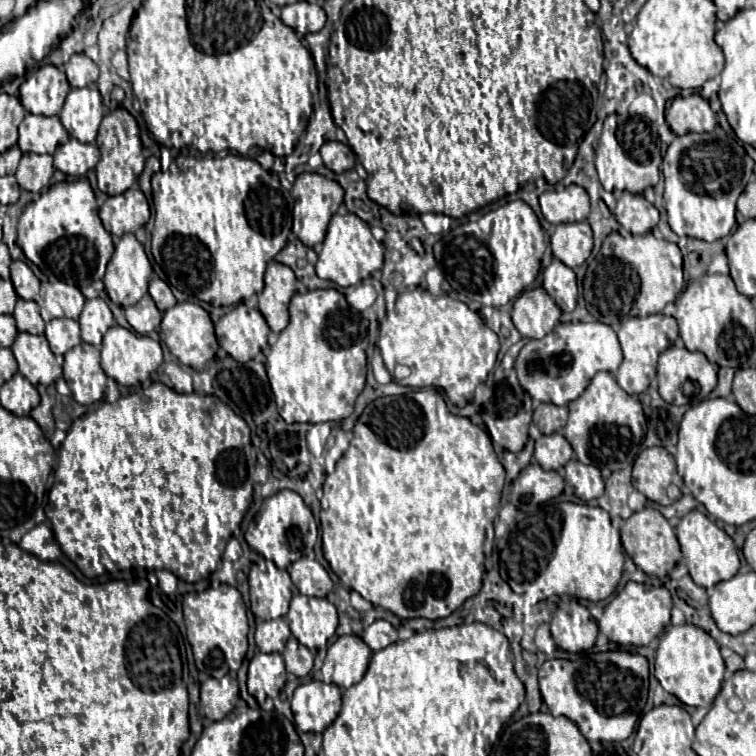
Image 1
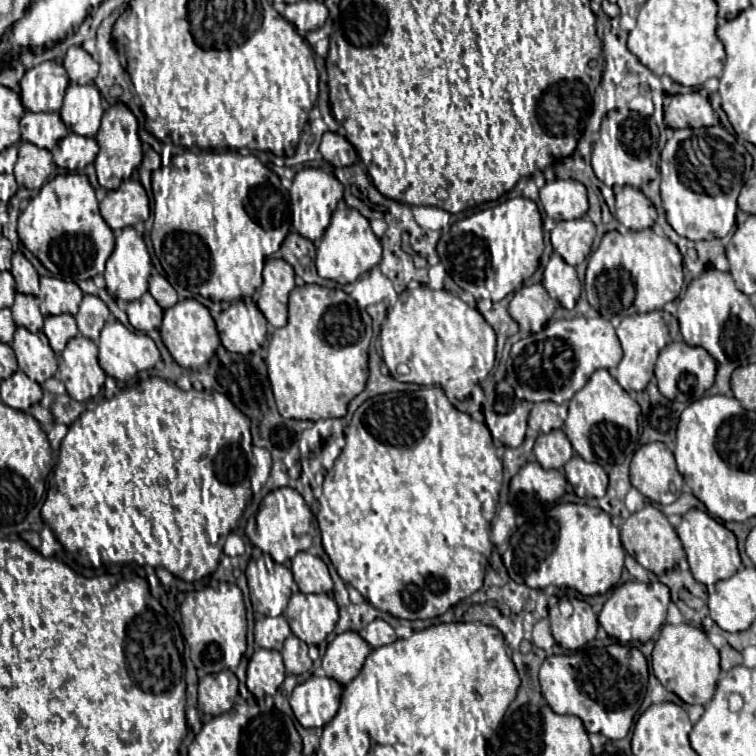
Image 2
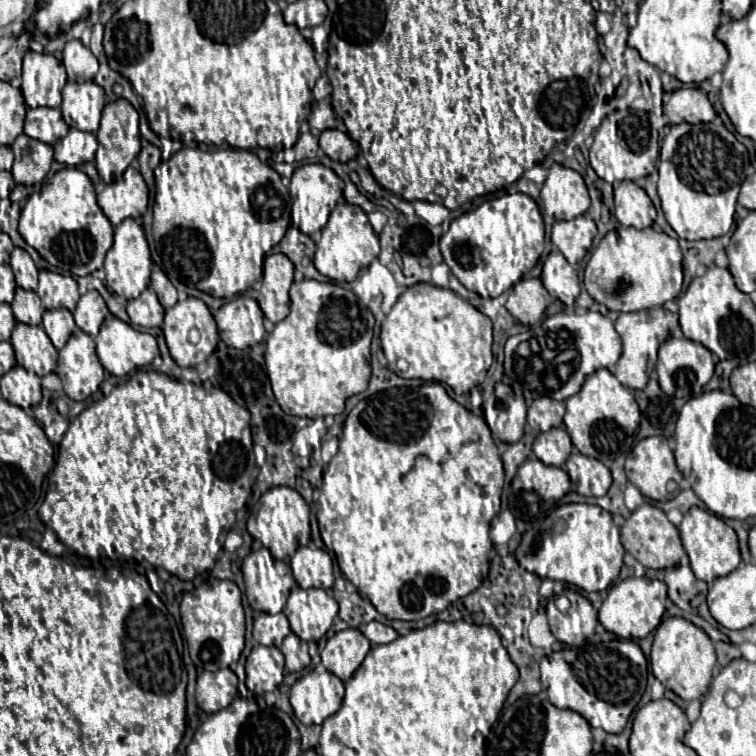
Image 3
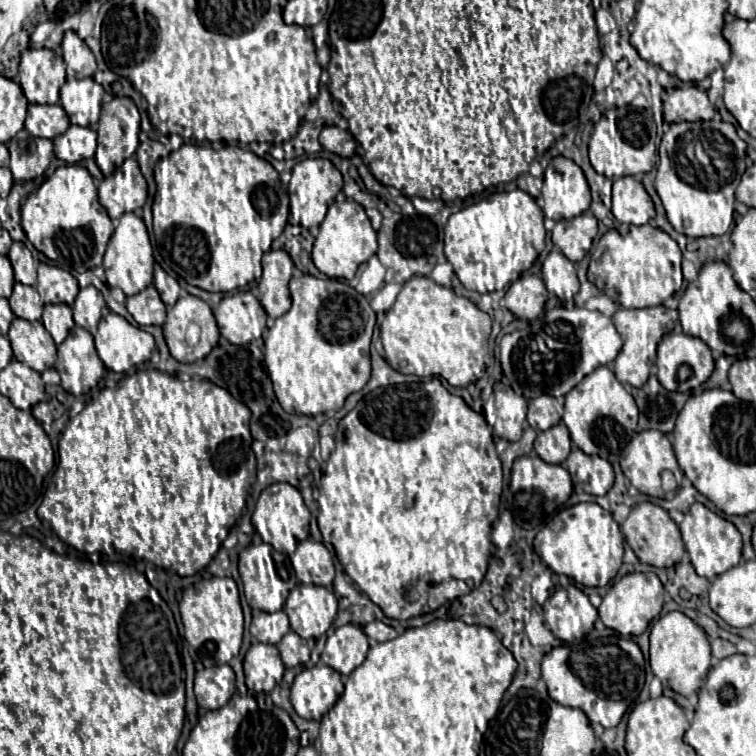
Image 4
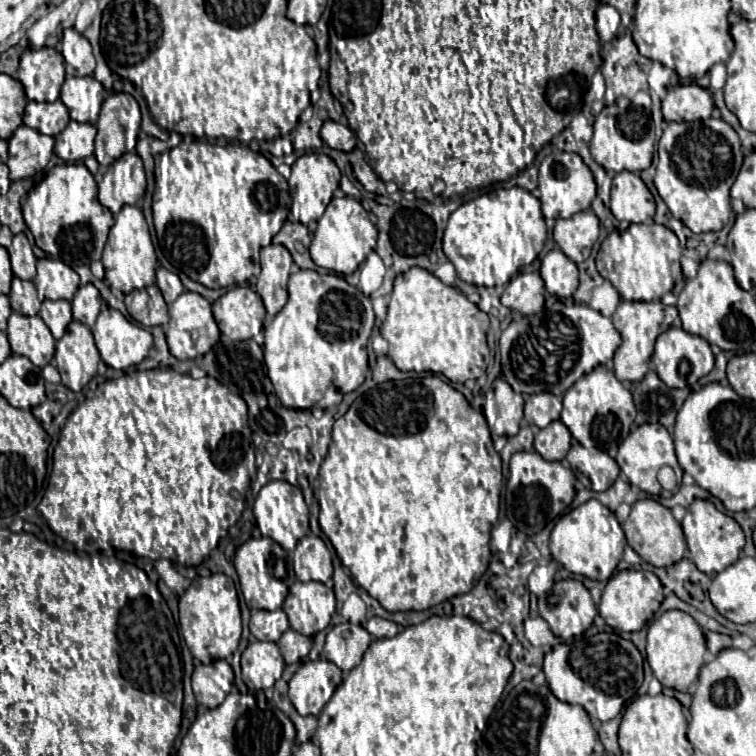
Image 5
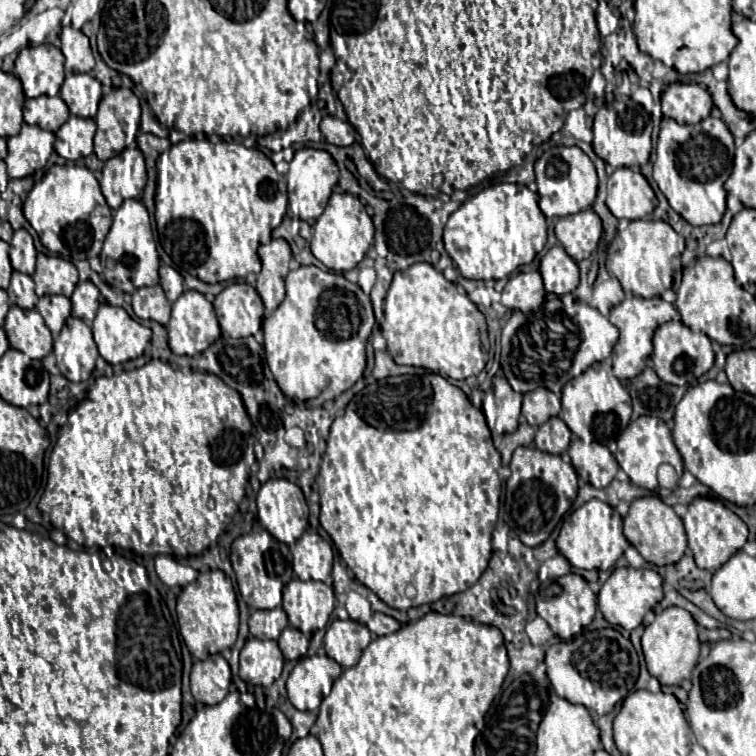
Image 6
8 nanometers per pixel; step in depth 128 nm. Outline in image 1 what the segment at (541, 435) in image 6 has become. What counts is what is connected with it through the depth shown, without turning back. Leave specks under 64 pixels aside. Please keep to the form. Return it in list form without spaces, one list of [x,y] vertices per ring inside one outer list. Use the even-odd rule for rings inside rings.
[[[554,432],[550,436],[542,436],[536,440],[534,458],[544,470],[556,470],[560,472],[564,464],[572,458],[572,446],[562,436],[562,432]]]

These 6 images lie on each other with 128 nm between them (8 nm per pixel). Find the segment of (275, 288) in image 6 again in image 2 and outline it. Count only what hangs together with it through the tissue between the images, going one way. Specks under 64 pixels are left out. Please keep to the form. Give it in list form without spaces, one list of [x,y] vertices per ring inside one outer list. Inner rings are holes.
[[[278,258],[266,260],[258,308],[274,328],[282,328],[288,322],[288,294],[294,286],[294,270],[288,262]]]

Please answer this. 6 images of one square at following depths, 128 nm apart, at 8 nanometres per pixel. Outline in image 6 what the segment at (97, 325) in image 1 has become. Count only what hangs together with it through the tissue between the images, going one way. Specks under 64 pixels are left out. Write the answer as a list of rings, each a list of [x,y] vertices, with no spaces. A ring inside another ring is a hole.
[[[80,282],[72,294],[72,314],[80,320],[84,320],[86,324],[92,324],[96,312],[98,312],[98,302],[100,292],[92,282]]]

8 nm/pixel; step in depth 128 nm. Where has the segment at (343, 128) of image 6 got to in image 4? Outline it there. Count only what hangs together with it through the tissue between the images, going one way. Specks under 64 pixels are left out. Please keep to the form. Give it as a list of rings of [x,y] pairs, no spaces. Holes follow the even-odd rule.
[[[326,126],[326,128],[322,128],[322,132],[320,132],[320,144],[322,144],[324,150],[334,152],[340,158],[352,158],[354,152],[356,152],[356,140],[354,140],[354,136],[348,130],[340,130],[338,126]]]

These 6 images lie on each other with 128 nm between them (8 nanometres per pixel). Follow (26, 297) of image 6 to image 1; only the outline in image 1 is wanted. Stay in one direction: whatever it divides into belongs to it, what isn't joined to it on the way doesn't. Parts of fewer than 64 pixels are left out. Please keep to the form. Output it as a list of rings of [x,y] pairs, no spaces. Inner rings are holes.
[[[18,300],[16,310],[14,310],[14,320],[20,332],[30,332],[30,334],[44,334],[44,320],[40,316],[40,308],[36,302],[28,300]]]

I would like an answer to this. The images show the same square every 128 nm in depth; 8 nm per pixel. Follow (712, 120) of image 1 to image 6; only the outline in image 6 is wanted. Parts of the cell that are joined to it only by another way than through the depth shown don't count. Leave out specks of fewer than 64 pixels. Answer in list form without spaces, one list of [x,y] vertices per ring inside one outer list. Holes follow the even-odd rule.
[[[670,84],[662,92],[662,114],[678,124],[698,124],[710,116],[712,110],[710,94],[698,84]]]

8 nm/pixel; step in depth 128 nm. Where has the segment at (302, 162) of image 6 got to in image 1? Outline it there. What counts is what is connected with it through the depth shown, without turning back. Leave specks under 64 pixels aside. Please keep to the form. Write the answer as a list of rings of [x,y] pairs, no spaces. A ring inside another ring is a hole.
[[[304,172],[296,178],[293,183],[292,194],[295,194],[296,200],[292,207],[292,230],[297,238],[300,238],[302,244],[314,248],[316,244],[324,242],[326,228],[330,224],[330,218],[336,214],[338,206],[344,200],[344,190],[336,180],[330,180],[326,176],[314,174],[314,172]]]

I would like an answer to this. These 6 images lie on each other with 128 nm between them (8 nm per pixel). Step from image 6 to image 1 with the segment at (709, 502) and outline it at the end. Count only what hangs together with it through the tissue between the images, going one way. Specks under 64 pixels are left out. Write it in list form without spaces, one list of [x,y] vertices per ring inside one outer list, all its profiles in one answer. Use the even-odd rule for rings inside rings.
[[[692,510],[688,512],[680,526],[676,528],[676,536],[678,536],[678,542],[680,542],[680,548],[682,548],[682,556],[684,556],[684,564],[692,576],[692,580],[706,588],[706,590],[712,590],[718,582],[724,582],[724,580],[730,580],[732,576],[736,576],[738,568],[740,568],[740,558],[738,558],[738,550],[732,542],[732,538],[722,530],[718,528],[706,514],[698,512],[698,510]]]

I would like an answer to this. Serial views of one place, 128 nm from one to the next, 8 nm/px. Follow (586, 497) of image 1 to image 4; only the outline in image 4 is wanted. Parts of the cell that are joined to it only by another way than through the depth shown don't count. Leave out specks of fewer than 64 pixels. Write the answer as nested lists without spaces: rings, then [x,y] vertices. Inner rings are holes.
[[[572,450],[566,468],[574,484],[580,484],[586,494],[604,496],[614,484],[614,472],[610,462],[598,456],[586,456],[582,450]]]

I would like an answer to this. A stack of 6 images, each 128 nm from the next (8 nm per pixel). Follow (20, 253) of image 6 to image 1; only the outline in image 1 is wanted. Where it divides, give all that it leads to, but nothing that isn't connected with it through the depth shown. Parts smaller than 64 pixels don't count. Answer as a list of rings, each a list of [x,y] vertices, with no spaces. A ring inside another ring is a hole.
[[[16,260],[10,264],[10,272],[12,272],[12,284],[14,284],[18,296],[24,300],[34,300],[40,292],[40,280],[34,276],[30,266]]]

